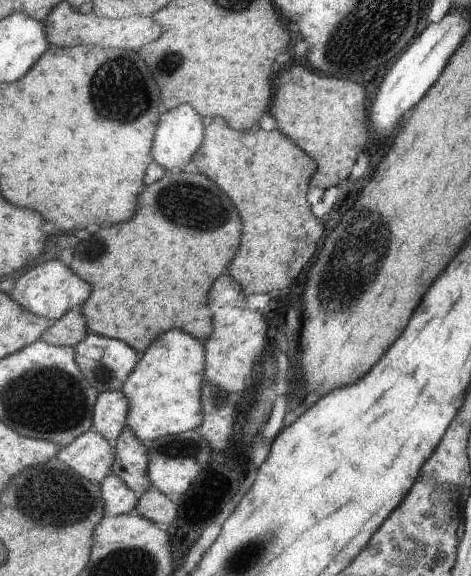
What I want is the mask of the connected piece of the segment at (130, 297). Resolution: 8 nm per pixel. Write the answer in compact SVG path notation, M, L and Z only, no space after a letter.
M179 170L181 174L175 174L177 171L170 171L162 178L155 182L145 185L141 192L141 210L137 210L137 218L131 218L129 222L121 222L121 224L113 224L111 228L99 228L87 238L77 242L77 248L73 253L73 259L70 264L71 268L84 279L85 282L93 282L93 296L89 296L88 300L83 305L79 306L79 311L86 320L86 326L89 333L96 335L109 336L109 338L121 338L123 342L128 343L139 354L142 354L145 349L151 344L153 338L157 338L157 334L165 332L167 328L181 328L181 330L189 330L189 334L197 334L197 338L206 340L212 336L214 332L214 324L207 318L207 290L211 286L211 282L221 274L221 270L229 264L229 260L236 256L240 246L239 234L241 234L241 220L237 216L237 210L233 208L231 200L223 194L223 190L219 190L219 186L215 182L211 182L209 178L201 176L201 174L185 174Z

